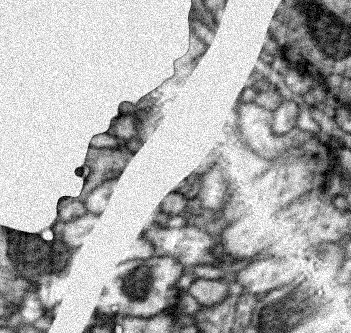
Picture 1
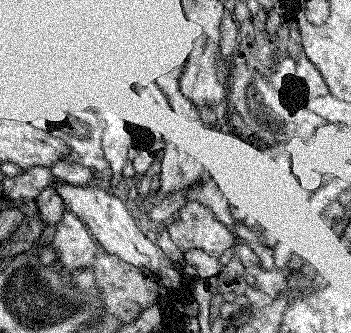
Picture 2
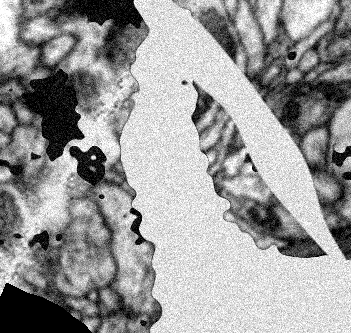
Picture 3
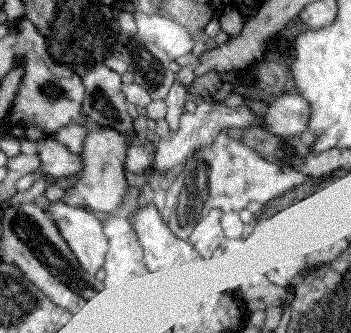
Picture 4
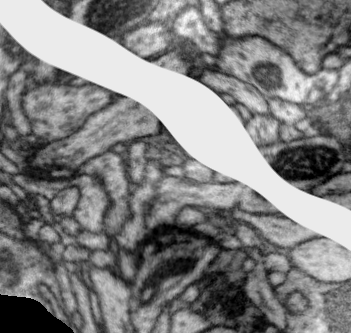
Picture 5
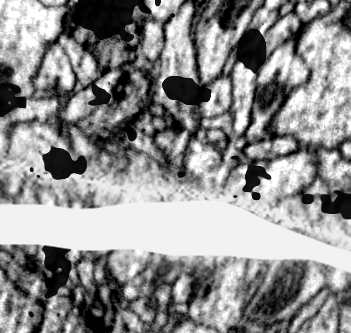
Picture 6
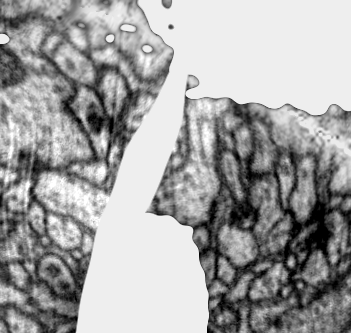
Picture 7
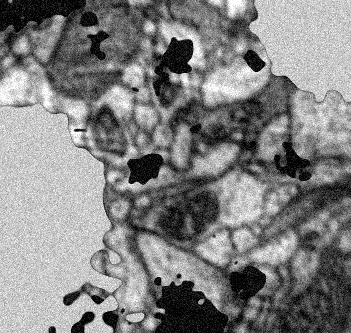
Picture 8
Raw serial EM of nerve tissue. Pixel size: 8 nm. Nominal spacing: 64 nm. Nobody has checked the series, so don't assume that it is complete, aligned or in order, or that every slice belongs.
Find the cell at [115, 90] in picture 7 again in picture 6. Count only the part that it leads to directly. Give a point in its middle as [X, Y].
[244, 73]

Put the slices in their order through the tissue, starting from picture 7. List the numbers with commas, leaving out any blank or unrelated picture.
7, 6, 2, 5, 1, 3, 4, 8

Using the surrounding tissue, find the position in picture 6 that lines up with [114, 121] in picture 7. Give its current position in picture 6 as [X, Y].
[240, 103]

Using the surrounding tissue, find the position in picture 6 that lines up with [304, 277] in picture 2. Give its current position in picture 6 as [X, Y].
[29, 266]

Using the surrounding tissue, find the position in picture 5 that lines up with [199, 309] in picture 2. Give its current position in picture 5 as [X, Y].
[26, 180]

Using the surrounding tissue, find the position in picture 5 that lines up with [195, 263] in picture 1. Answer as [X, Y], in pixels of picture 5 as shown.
[205, 60]

